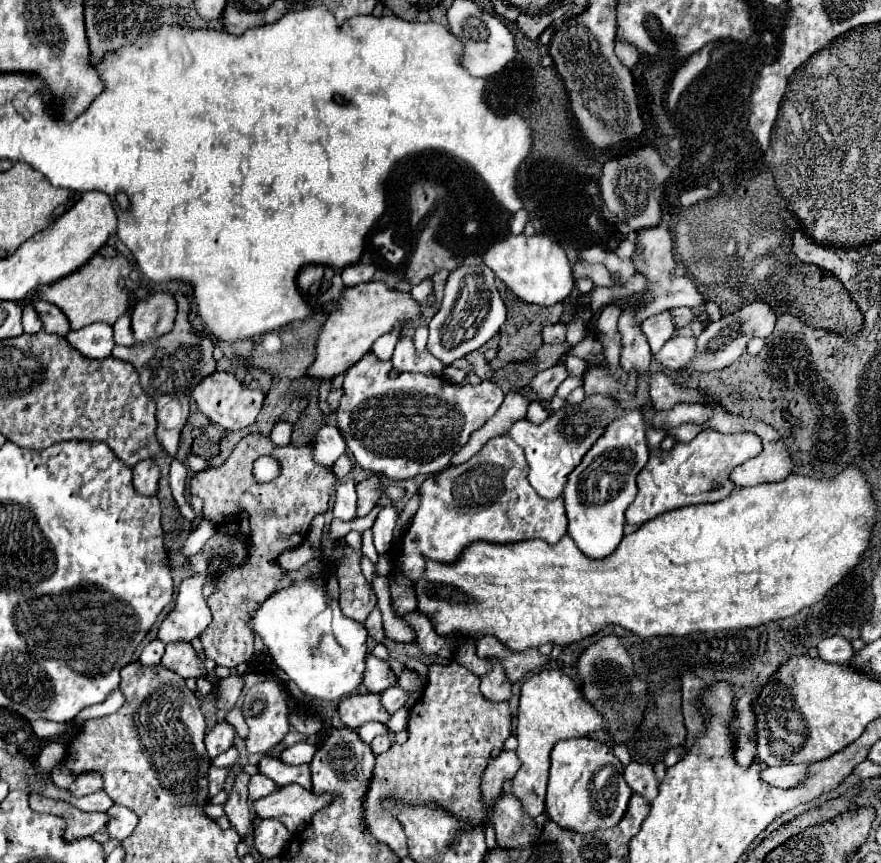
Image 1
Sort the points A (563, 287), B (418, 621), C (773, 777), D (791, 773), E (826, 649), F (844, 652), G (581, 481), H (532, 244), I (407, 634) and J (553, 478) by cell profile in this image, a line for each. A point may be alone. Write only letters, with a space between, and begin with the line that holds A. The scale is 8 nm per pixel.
A H
B
C D
E F
G
I
J

